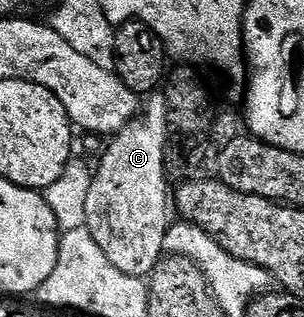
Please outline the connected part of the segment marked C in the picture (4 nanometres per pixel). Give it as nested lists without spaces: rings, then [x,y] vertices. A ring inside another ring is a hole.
[[[154,93],[144,100],[137,118],[117,132],[108,140],[109,148],[101,155],[101,164],[93,171],[91,189],[88,190],[86,223],[91,237],[95,237],[95,245],[103,249],[107,261],[119,269],[119,273],[127,273],[127,277],[145,279],[153,274],[163,256],[166,254],[165,238],[171,226],[171,187],[165,165],[167,144],[170,142],[169,114],[164,94]]]

